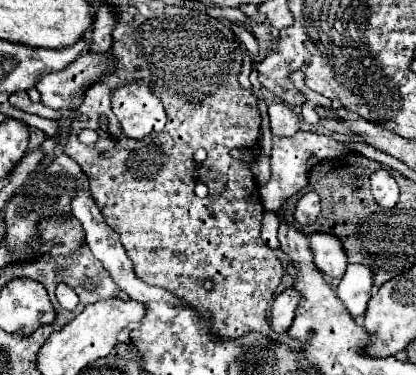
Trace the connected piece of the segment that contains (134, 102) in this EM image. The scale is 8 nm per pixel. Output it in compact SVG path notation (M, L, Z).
M132 80L122 88L112 90L112 110L124 134L130 138L142 138L152 132L160 132L166 124L162 102L142 80Z

